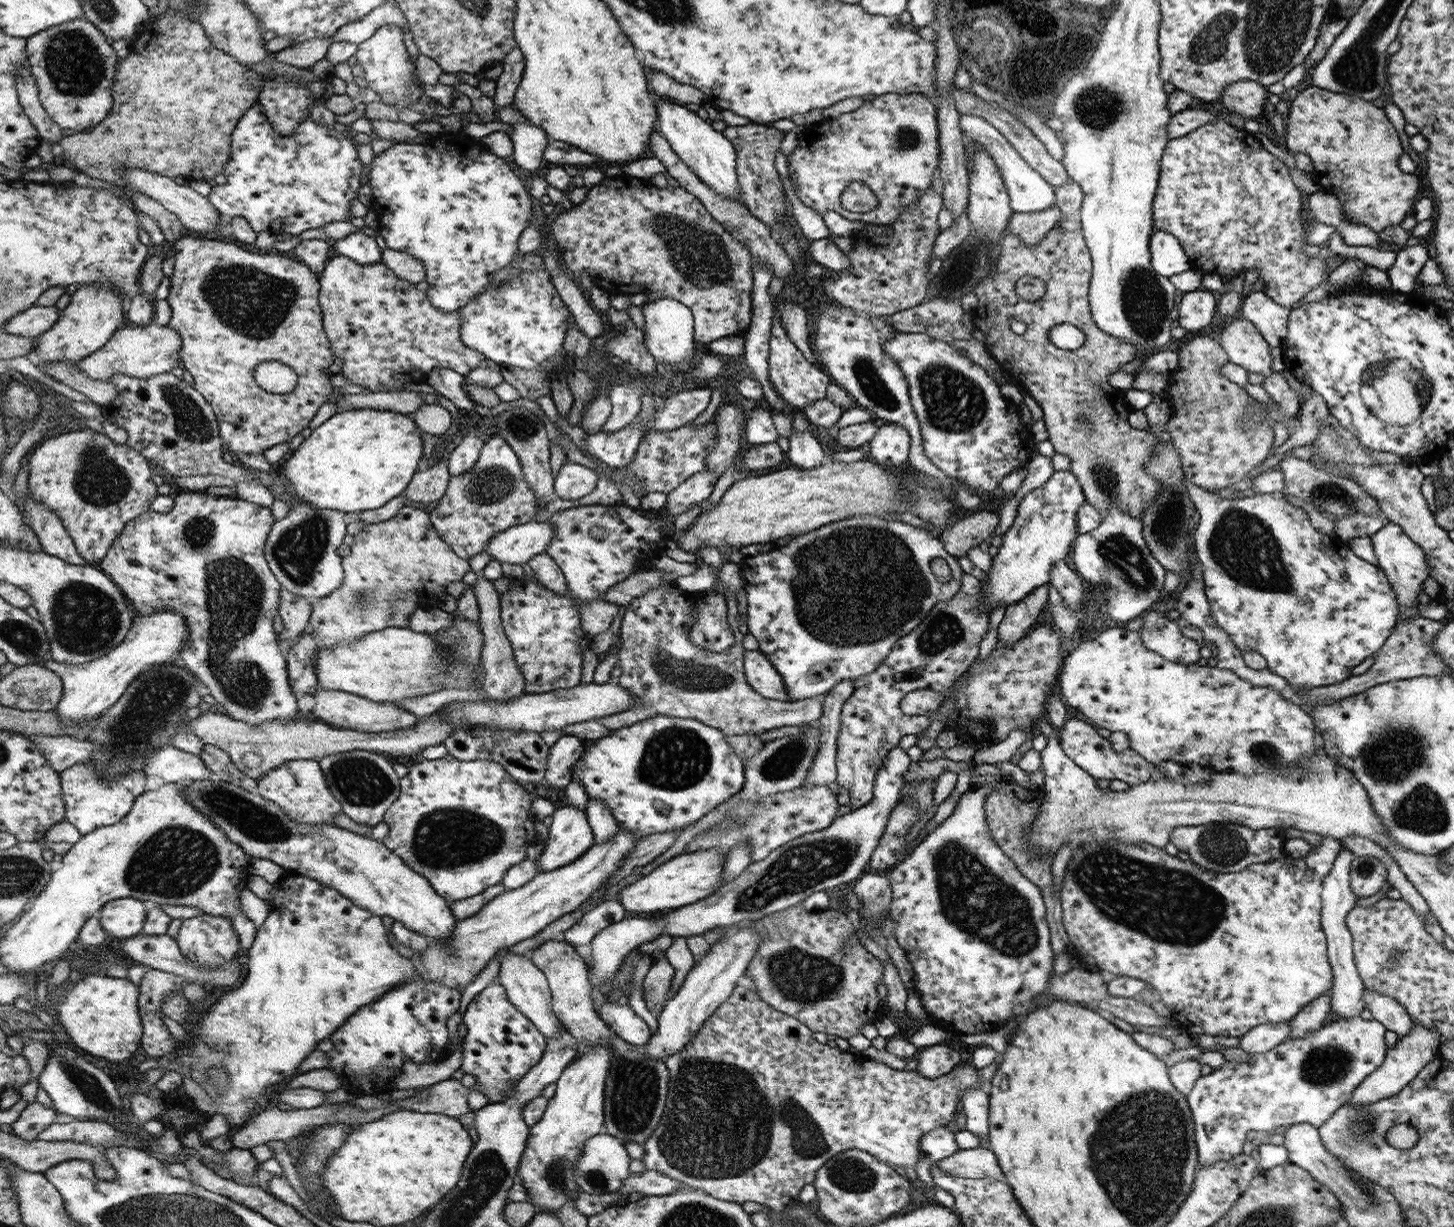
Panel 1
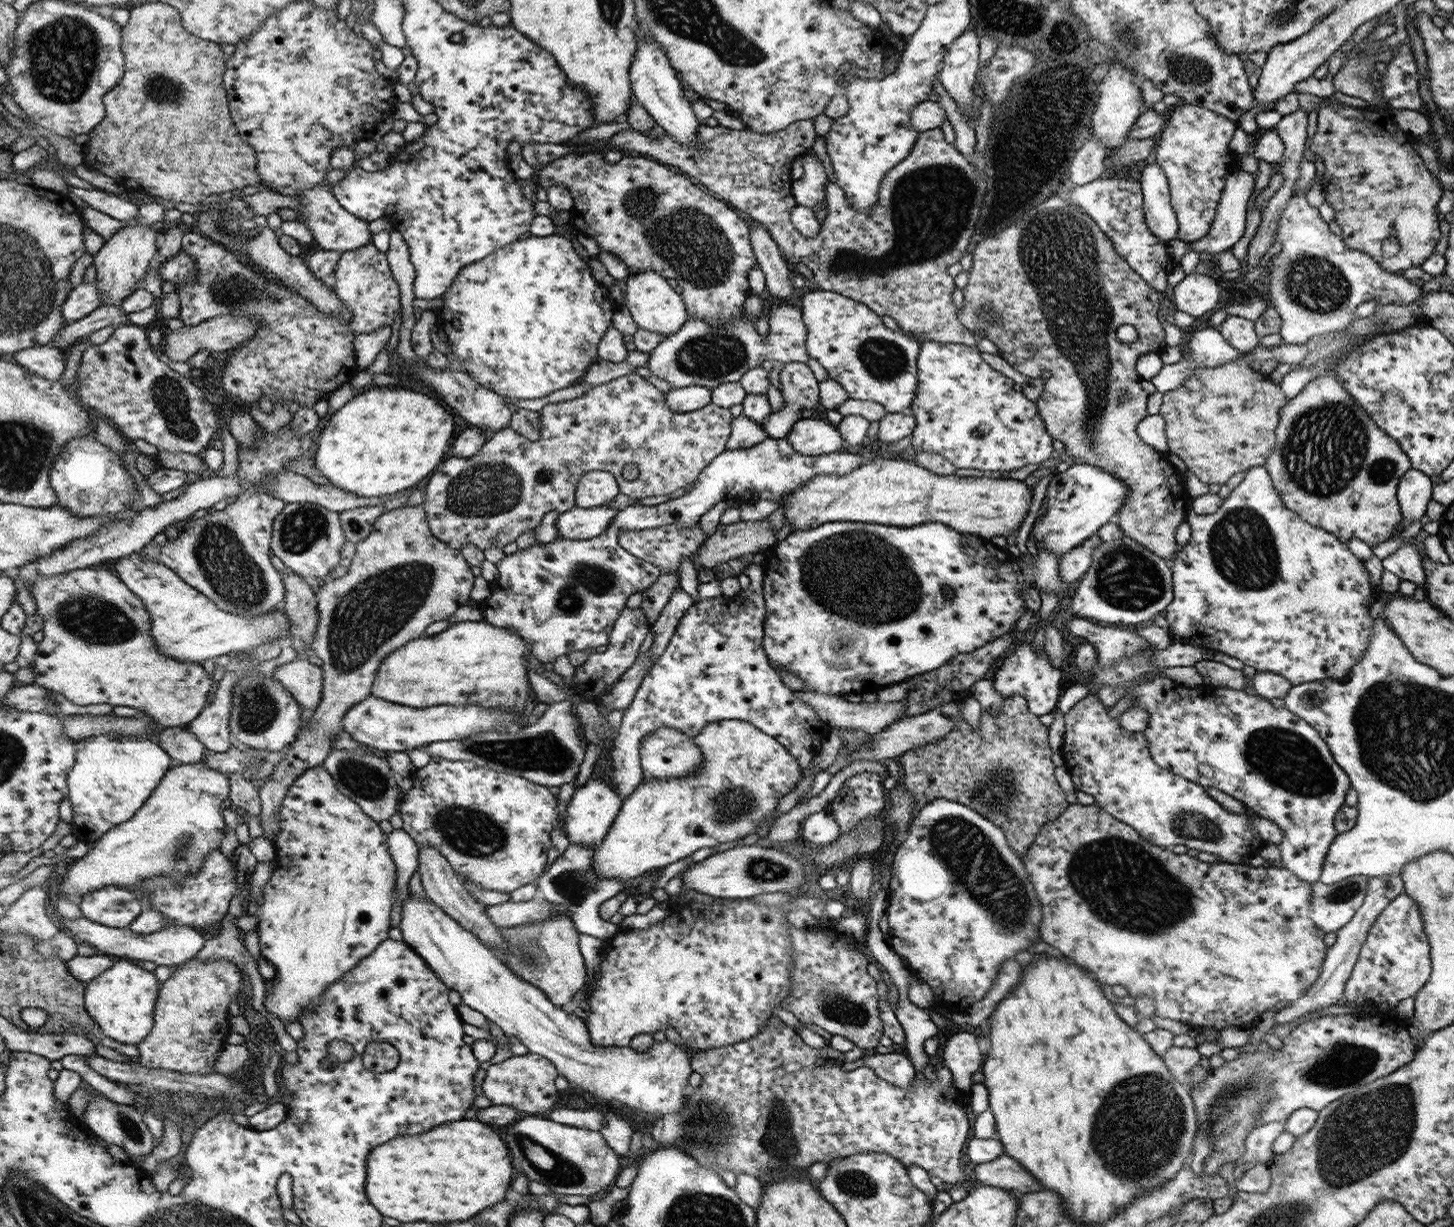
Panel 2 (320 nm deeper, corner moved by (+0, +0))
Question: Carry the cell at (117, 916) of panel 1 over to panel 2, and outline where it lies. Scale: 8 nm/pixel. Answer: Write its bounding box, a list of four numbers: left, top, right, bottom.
[79,885,142,928]

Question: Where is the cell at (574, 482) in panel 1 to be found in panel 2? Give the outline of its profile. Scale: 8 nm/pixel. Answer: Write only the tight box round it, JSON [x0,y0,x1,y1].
[574,470,620,509]

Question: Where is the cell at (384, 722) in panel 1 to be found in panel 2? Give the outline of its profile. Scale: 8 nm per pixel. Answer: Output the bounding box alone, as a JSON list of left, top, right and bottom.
[273,657,322,711]

